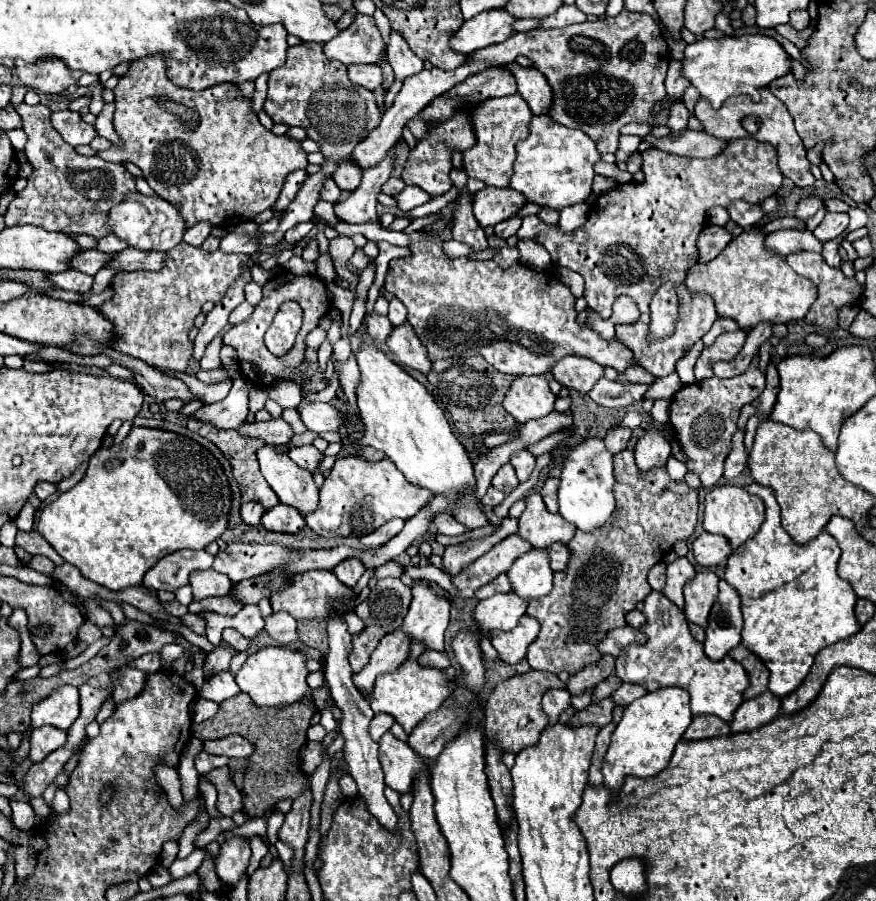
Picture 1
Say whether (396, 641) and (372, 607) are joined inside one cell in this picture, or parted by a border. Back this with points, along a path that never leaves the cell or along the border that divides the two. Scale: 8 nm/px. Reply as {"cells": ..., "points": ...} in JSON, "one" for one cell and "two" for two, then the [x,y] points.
{"cells":"two","points":[[365,666],[368,664],[370,655],[378,646],[380,639],[384,635],[388,635],[388,633],[392,633],[392,631],[400,628]]}

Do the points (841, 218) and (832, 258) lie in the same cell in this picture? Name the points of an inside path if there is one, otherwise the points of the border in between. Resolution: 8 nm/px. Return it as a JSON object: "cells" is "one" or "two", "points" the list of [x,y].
{"cells":"two","points":[[823,242],[836,239],[836,237],[842,235],[842,233],[846,231]]}

